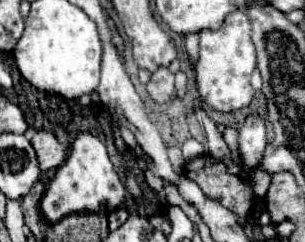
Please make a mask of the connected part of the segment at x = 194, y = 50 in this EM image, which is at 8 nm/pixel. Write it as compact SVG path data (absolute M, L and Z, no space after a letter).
M188 34L184 38L184 50L186 50L188 58L192 62L196 62L196 58L198 58L198 34Z

